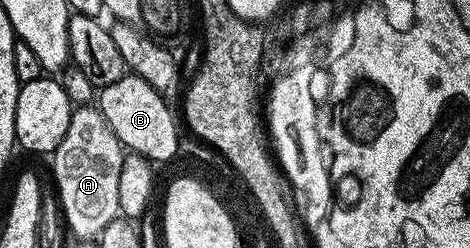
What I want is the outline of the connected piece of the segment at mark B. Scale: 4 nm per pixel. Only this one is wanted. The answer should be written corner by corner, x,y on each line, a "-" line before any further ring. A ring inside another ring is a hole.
125,75
117,83
102,86
97,93
97,108
123,144
124,150
140,153
152,163
171,161
179,153
180,130
175,130
175,117
167,106
168,98
158,93
145,79

